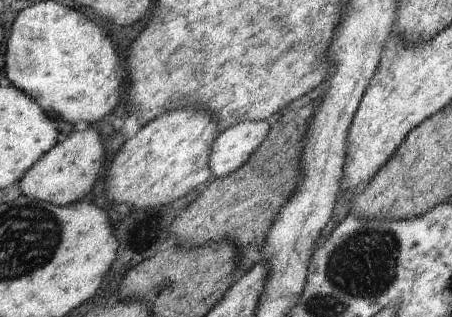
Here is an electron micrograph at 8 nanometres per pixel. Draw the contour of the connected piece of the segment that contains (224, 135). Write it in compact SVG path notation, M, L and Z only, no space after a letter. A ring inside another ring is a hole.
M247 120L219 133L208 157L211 174L224 178L245 165L269 130L267 120Z

